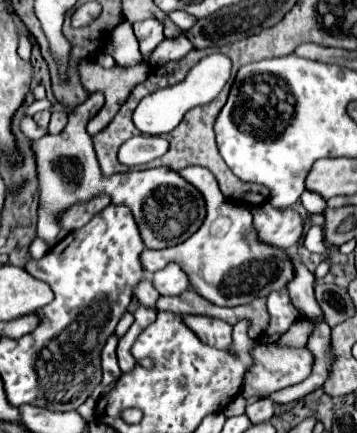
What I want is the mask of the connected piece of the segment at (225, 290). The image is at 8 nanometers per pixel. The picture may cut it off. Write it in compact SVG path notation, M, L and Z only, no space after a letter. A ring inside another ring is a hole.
M188 166L178 172L192 186L196 186L206 200L206 220L196 234L192 234L186 242L164 248L164 250L148 250L144 248L140 254L140 262L146 274L154 274L162 270L166 264L176 262L190 276L192 288L202 294L206 300L218 306L240 306L248 304L258 296L268 296L274 290L282 290L294 278L294 262L288 250L276 250L256 238L256 228L252 226L250 210L242 206L234 206L218 188L210 186L210 180L216 180L212 172L200 166Z

